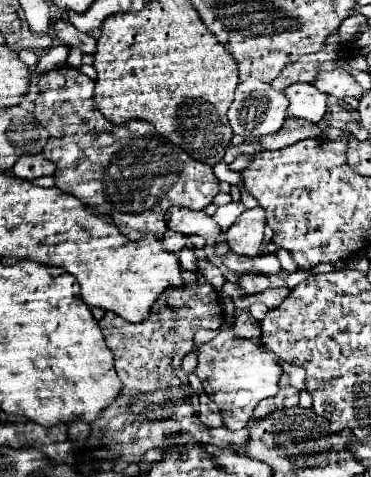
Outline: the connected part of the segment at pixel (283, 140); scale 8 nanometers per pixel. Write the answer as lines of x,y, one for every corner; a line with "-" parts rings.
287,118
279,132
259,136
257,142
261,144
263,150
281,150
303,138
319,138
319,136
321,136
321,128
317,124
309,124
309,120

